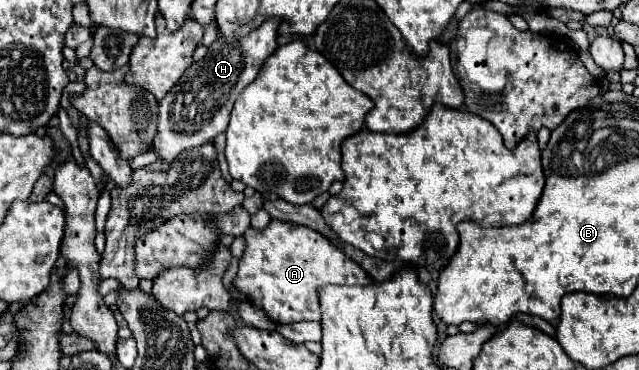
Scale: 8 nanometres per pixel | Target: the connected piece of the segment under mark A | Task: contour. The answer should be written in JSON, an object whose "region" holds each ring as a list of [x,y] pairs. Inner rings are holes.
{"region":[[[271,220],[267,228],[255,230],[249,228],[245,234],[245,250],[243,256],[239,258],[239,272],[233,280],[235,288],[247,296],[247,300],[253,306],[259,306],[265,310],[265,314],[279,324],[291,324],[291,322],[301,322],[301,320],[321,320],[321,310],[319,310],[319,298],[317,298],[317,288],[325,284],[371,284],[371,278],[367,272],[353,262],[343,250],[333,246],[323,234],[301,226],[293,222],[281,222],[281,220]]]}

